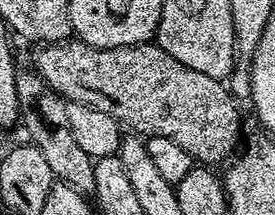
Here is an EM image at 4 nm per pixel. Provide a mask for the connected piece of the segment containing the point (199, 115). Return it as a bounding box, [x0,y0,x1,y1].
[32,38,240,165]

